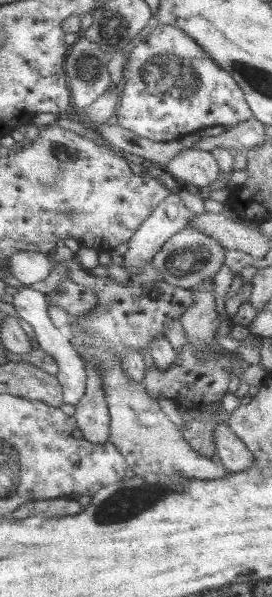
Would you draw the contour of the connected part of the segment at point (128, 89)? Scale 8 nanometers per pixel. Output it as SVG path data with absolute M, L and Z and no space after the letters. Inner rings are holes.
M158 24L134 46L122 67L124 88L120 106L116 110L116 124L154 142L179 139L182 134L203 130L210 126L232 126L252 118L242 90L210 55L190 36L174 26Z

